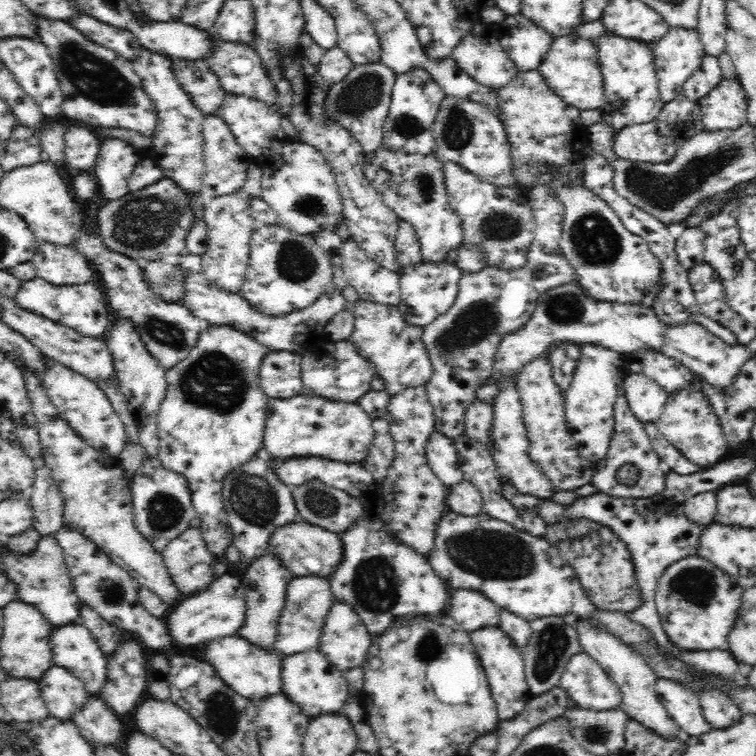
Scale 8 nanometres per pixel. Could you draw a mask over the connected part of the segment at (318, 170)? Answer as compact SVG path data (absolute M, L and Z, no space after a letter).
M289 141L277 153L267 155L261 167L261 198L279 215L278 224L296 234L313 235L324 228L334 231L344 219L343 202L332 167L314 146Z

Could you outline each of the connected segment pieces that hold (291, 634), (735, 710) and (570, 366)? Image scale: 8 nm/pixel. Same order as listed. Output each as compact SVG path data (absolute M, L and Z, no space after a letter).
M316 575L295 576L288 584L286 595L280 624L278 624L276 648L284 654L298 654L298 652L306 652L306 650L317 651L321 643L322 627L326 616L335 602L329 580Z
M708 687L699 694L700 704L706 721L713 729L725 729L736 726L742 720L743 714L732 699L718 691Z
M561 343L549 352L548 361L552 365L554 383L563 392L571 386L579 356L579 345L575 343Z

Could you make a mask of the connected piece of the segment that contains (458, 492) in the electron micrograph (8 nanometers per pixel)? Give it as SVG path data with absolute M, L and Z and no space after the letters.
M466 481L451 486L446 498L448 511L456 514L470 516L479 515L483 512L483 498L476 486Z

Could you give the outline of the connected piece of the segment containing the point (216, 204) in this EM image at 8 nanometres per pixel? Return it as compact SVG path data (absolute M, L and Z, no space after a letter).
M238 193L210 200L210 204L205 206L204 218L209 228L210 242L206 254L201 256L203 275L220 288L238 293L247 273L252 233L259 223L251 215L248 199Z

